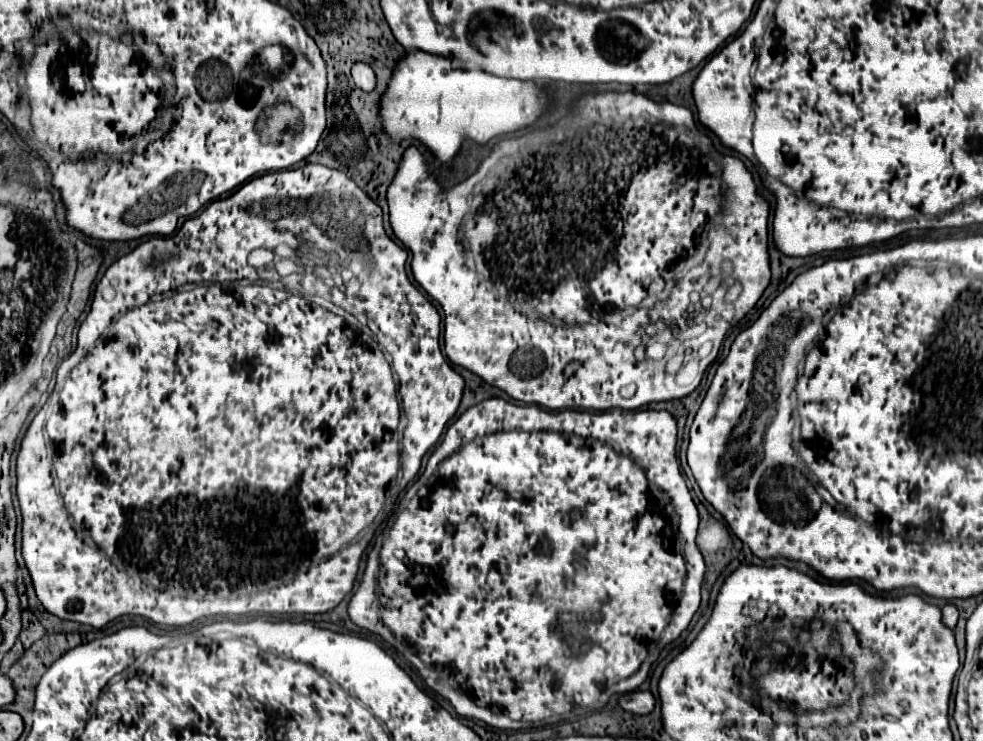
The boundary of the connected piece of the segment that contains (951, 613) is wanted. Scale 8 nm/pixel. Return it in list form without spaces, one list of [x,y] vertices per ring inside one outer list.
[[[952,603],[944,605],[944,609],[942,609],[942,619],[944,619],[944,625],[948,625],[950,629],[954,629],[954,627],[956,627],[956,621],[958,621],[958,609],[956,609]]]

